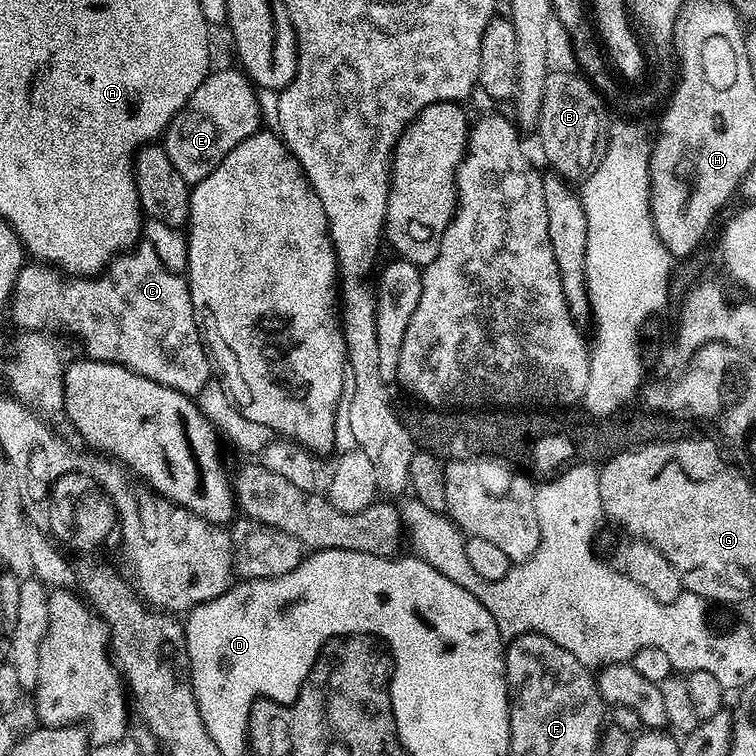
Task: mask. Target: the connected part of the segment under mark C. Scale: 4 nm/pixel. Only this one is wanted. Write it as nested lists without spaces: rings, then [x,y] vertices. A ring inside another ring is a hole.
[[[146,242],[117,256],[95,276],[69,276],[43,262],[25,263],[12,288],[11,312],[17,329],[61,328],[84,343],[88,351],[85,353],[91,359],[128,368],[170,390],[178,390],[183,396],[199,397],[210,382],[210,357],[196,323],[187,279],[179,272],[171,272],[158,258],[154,246]]]

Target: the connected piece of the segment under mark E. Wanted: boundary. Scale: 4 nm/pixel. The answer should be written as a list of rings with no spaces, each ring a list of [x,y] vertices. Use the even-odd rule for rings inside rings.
[[[233,68],[209,71],[198,90],[190,94],[183,110],[170,121],[162,137],[166,154],[170,162],[174,162],[174,170],[182,174],[189,186],[195,186],[211,174],[238,142],[261,131],[257,89],[243,71]]]

